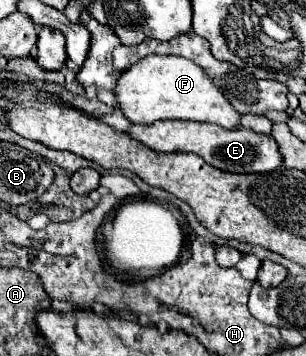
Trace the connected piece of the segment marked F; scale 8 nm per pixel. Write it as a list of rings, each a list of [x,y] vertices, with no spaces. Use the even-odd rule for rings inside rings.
[[[147,55],[123,71],[113,91],[121,113],[143,125],[153,125],[161,119],[185,119],[215,123],[225,129],[239,127],[239,113],[231,107],[225,95],[211,83],[211,77],[193,61],[175,55]]]

